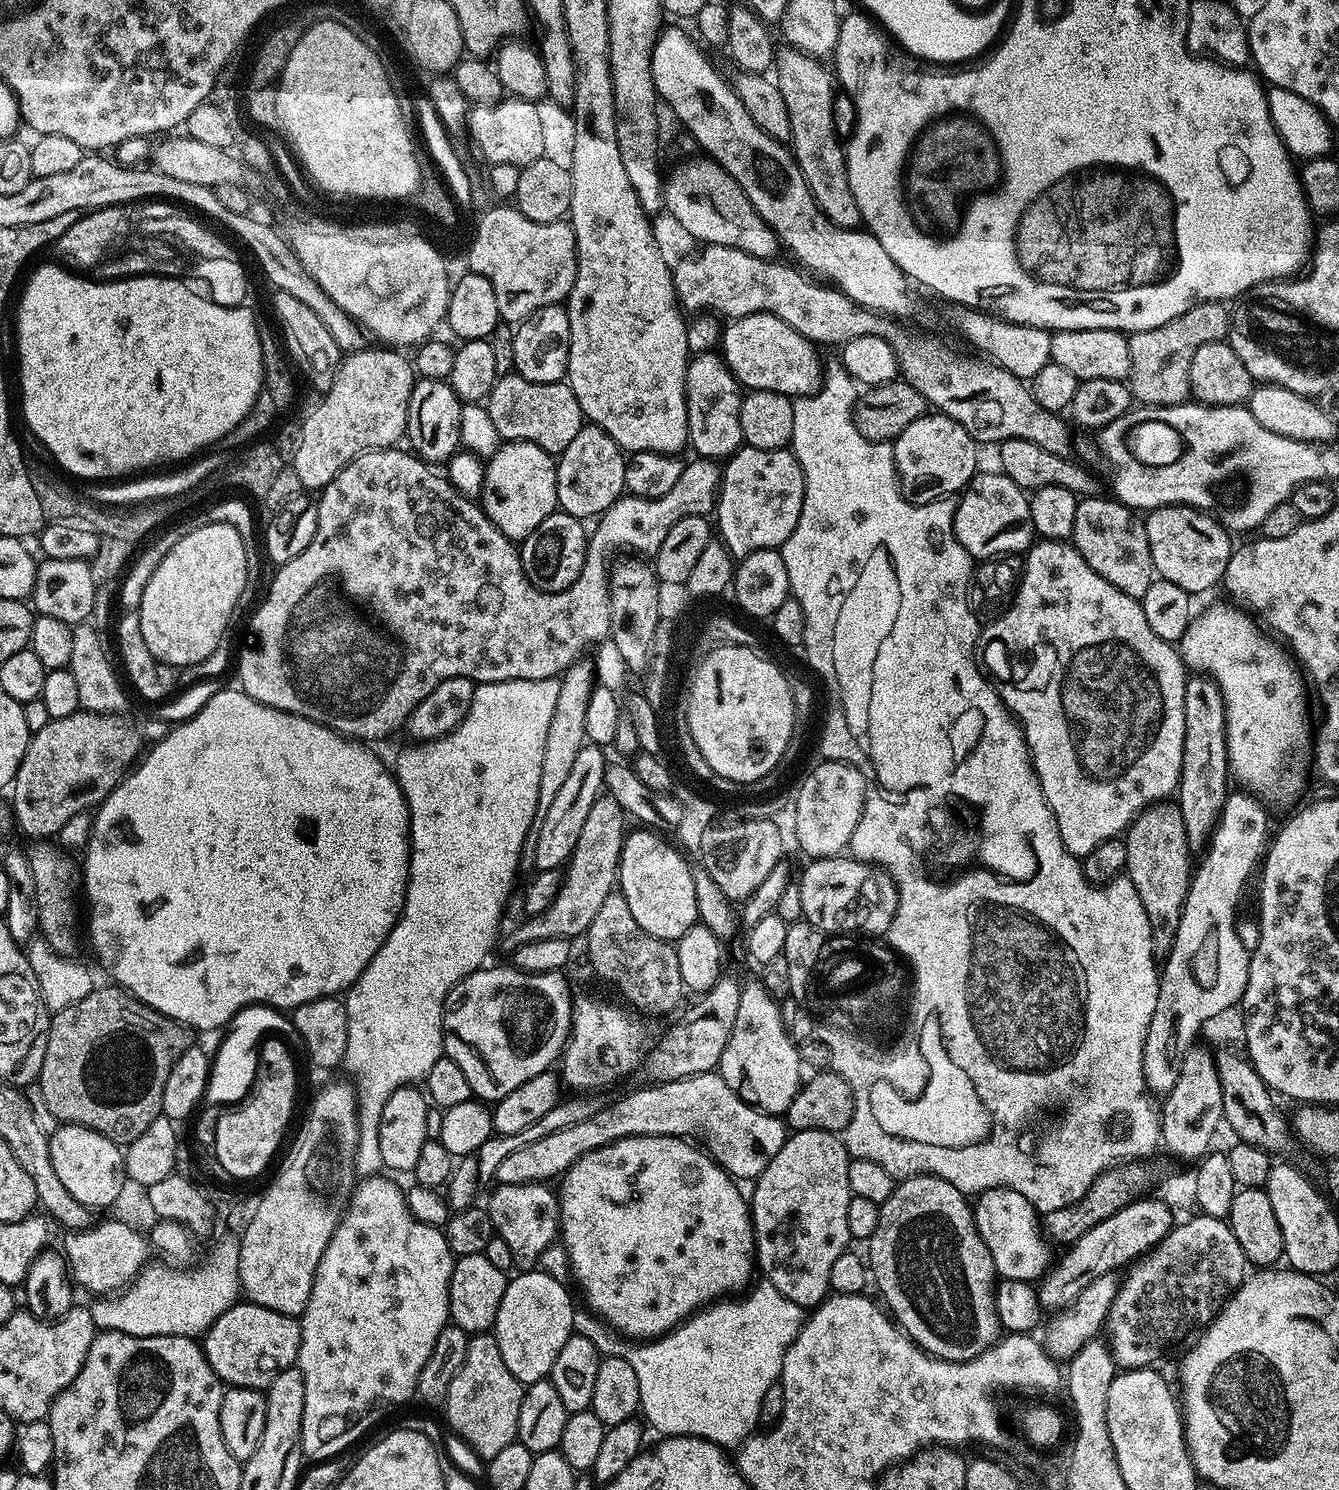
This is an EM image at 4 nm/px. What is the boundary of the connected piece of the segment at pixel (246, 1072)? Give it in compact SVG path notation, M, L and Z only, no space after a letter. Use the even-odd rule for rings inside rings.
M249 1006L236 1013L230 1027L223 1033L225 1036L224 1041L220 1044L220 1049L214 1052L212 1072L208 1075L207 1103L212 1106L239 1104L252 1091L256 1083L258 1049L262 1041L269 1034L280 1034L280 1031L290 1029L289 1017L283 1011L271 1006Z

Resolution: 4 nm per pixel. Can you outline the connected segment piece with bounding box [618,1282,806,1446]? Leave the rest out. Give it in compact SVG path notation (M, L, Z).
M769 1282L761 1283L741 1300L721 1299L709 1303L692 1312L671 1330L647 1342L628 1342L632 1344L618 1348L619 1355L634 1366L634 1374L638 1377L643 1419L648 1419L661 1432L661 1437L697 1436L709 1440L711 1444L736 1446L757 1431L756 1423L762 1420L762 1398L766 1390L779 1381L784 1355L806 1319L800 1306L784 1297Z

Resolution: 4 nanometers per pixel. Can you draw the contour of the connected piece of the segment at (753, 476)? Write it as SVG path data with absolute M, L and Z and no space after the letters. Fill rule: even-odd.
M742 446L733 456L728 457L722 468L720 491L714 505L714 524L719 539L733 558L746 557L759 548L779 549L790 538L790 534L794 534L798 518L802 514L803 501L804 475L795 451L788 448L758 450Z

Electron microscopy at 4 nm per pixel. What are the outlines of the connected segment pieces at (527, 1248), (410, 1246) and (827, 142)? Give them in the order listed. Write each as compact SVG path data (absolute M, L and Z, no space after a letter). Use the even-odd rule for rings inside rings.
M529 1182L505 1184L500 1192L494 1193L489 1198L486 1211L492 1219L495 1235L508 1243L515 1257L525 1256L526 1259L532 1260L535 1256L542 1255L555 1240L557 1243L562 1219L558 1207L558 1196L552 1188L547 1192L540 1192L540 1182ZM500 1192L505 1192L505 1196Z
M376 1175L357 1183L348 1210L322 1254L308 1305L299 1317L298 1366L306 1382L300 1451L308 1462L330 1460L345 1451L349 1444L344 1435L375 1404L400 1404L413 1399L418 1374L450 1320L448 1291L454 1257L447 1235L437 1225L418 1222L410 1214L407 1195L391 1178L383 1180Z
M793 51L792 61L780 72L778 87L782 98L786 102L786 110L790 110L790 124L792 126L792 138L790 141L796 158L796 165L802 170L806 186L812 191L816 199L816 205L822 210L822 214L837 228L856 230L861 227L862 221L858 202L854 202L854 194L850 190L848 181L848 162L842 140L836 137L836 120L832 117L832 84L834 88L834 76L831 71L818 66L819 61L802 52Z

